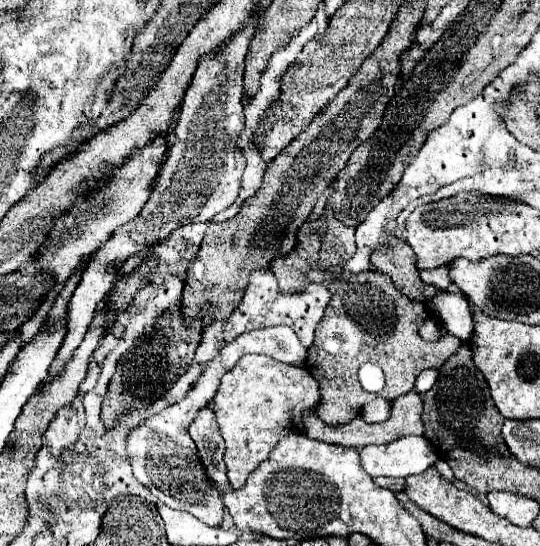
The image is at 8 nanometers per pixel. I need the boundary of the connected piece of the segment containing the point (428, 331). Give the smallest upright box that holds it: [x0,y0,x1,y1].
[420,320,442,342]

